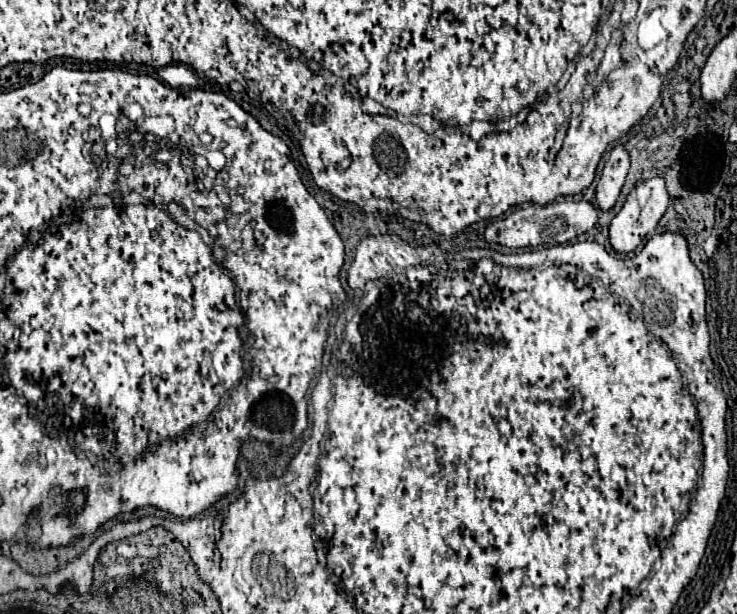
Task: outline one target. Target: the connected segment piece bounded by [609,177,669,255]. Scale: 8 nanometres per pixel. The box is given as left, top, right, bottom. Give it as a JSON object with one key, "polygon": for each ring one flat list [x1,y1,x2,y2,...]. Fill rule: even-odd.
{"polygon":[[661,177,647,179,641,185,633,187,631,193,627,195,627,199,625,199,621,211,611,219,611,225,609,225,609,243,611,243,611,247,617,253,623,253,623,255,631,253,643,241,643,237,649,231,655,229,655,225,663,217,667,205,669,205,669,195,667,195,667,189,665,189,665,181]]}

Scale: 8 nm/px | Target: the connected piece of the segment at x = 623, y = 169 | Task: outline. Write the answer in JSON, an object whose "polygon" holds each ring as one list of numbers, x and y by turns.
{"polygon":[[617,145,611,151,609,159,605,161,605,167,601,171,601,179,597,183,595,201,601,211,609,211,615,205,619,191,625,183,627,171,629,171,629,153,621,145]]}

